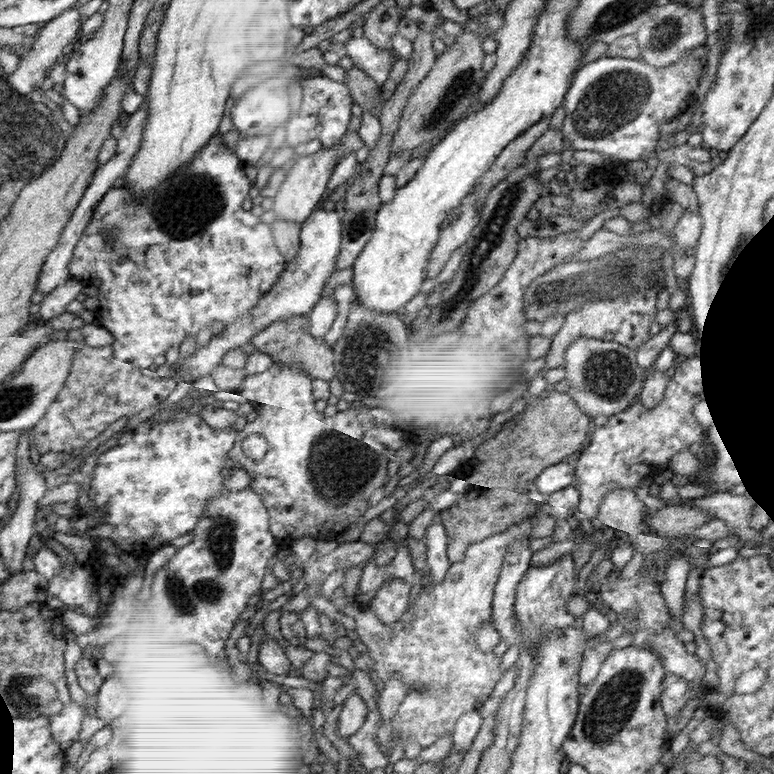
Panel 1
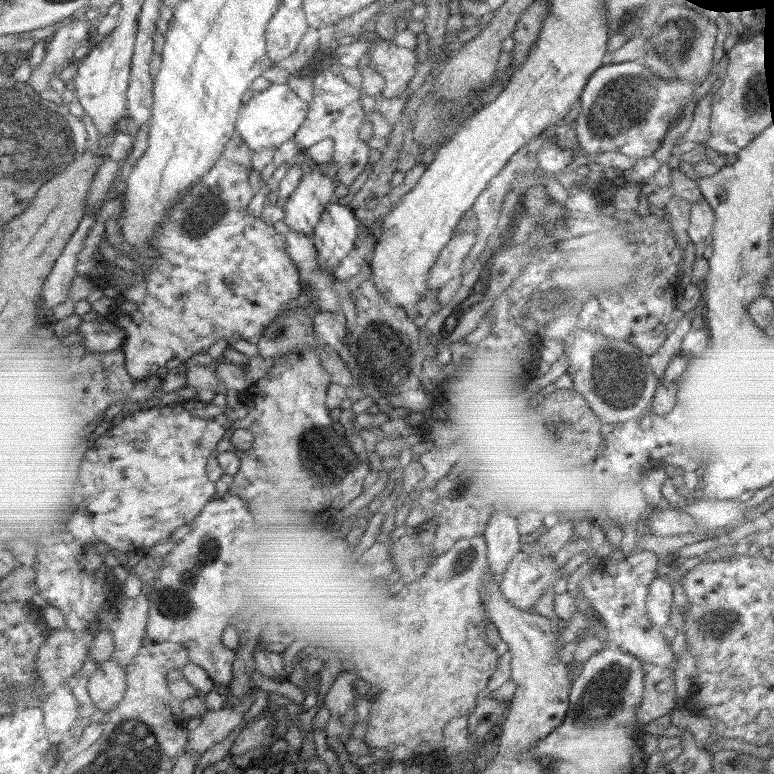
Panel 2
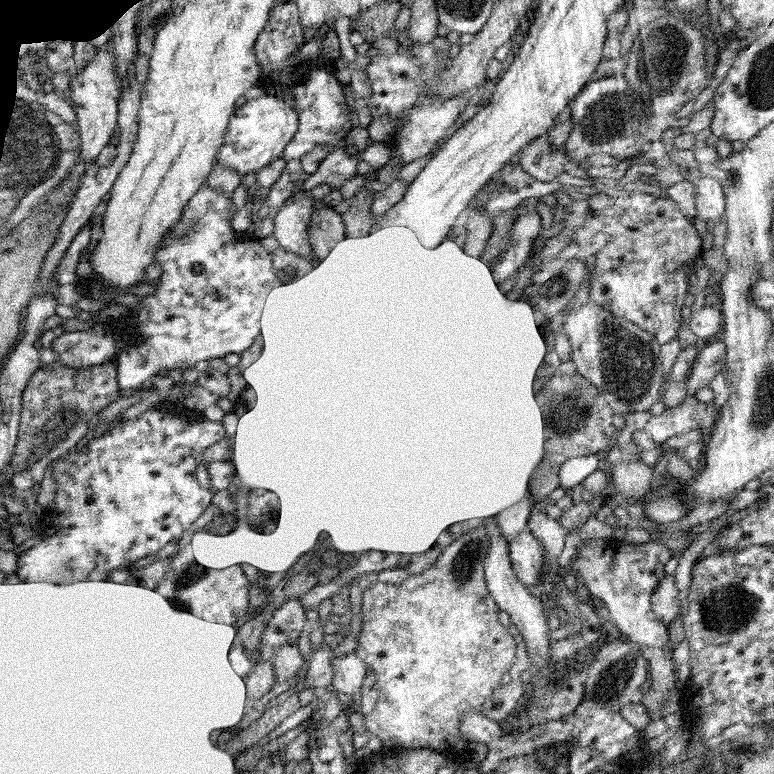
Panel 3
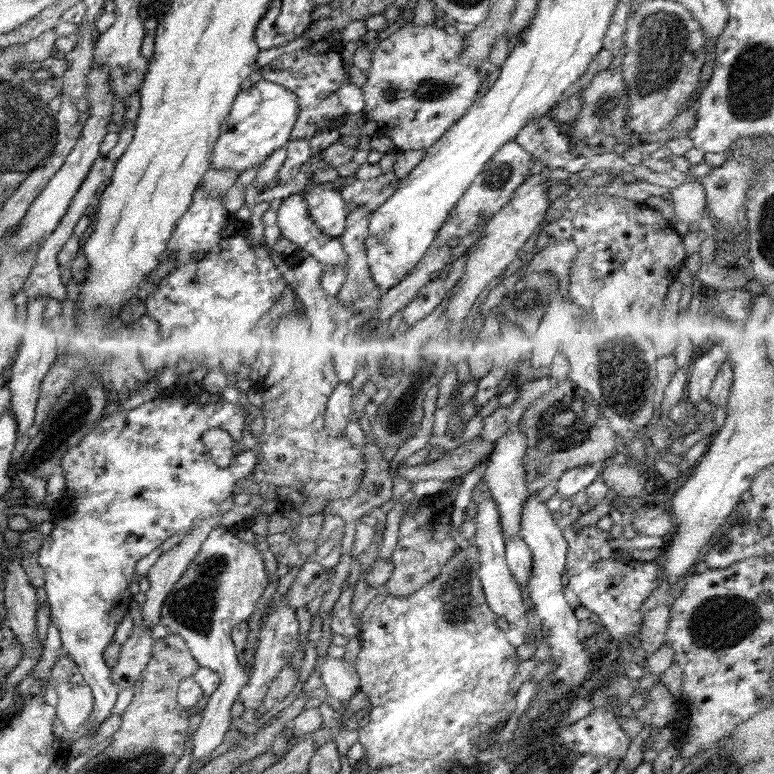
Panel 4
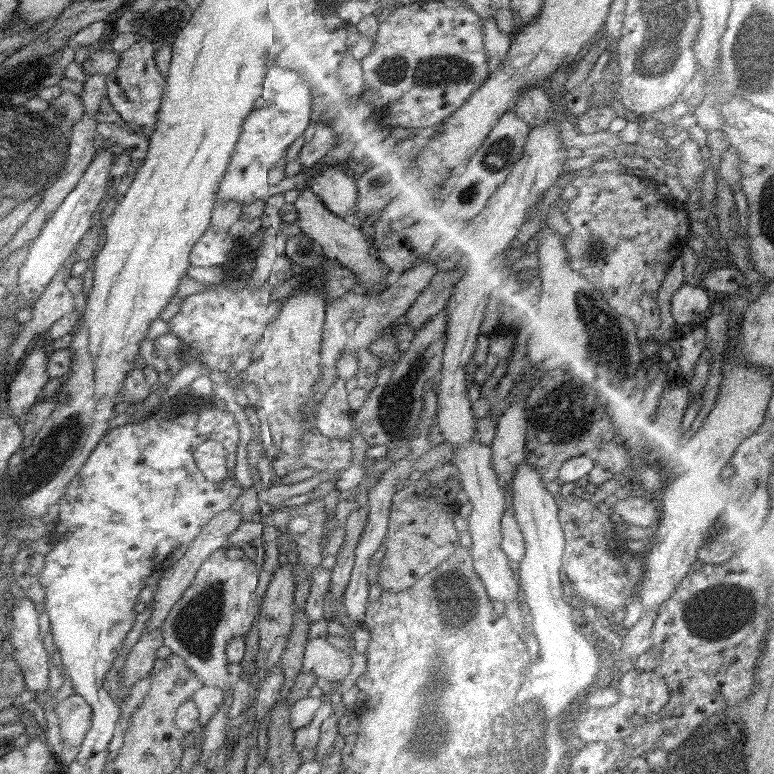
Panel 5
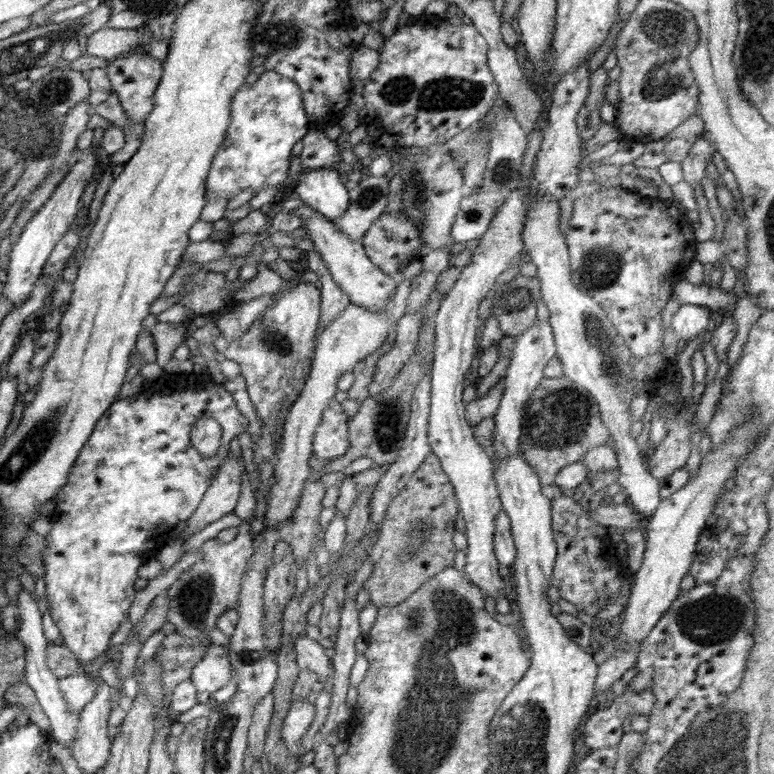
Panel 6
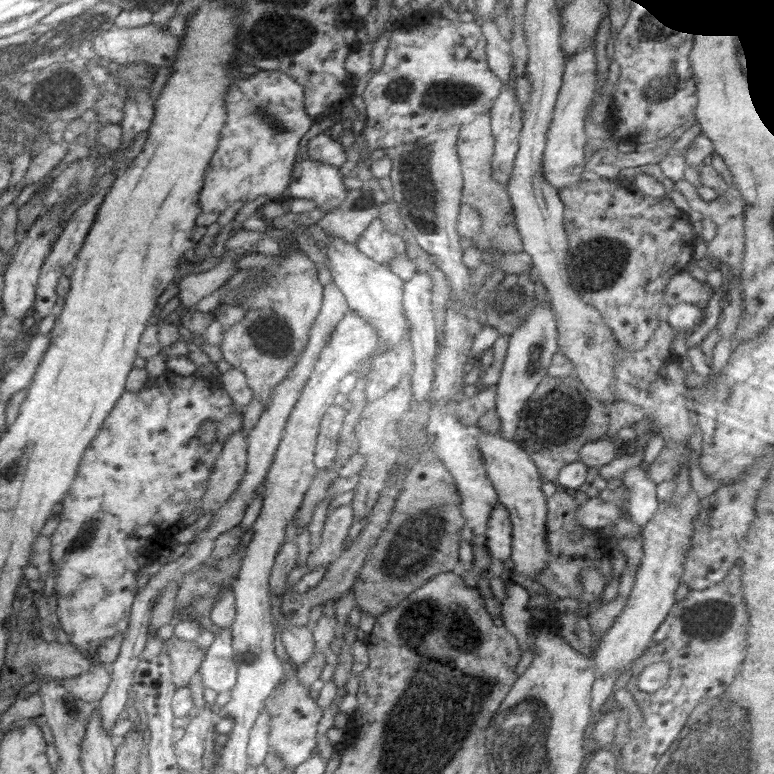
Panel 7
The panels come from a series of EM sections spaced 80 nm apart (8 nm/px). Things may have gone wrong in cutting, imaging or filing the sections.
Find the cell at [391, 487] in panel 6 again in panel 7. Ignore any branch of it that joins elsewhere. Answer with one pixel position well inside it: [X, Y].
[417, 305]

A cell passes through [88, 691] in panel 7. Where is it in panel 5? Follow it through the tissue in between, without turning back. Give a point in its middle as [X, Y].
[76, 716]

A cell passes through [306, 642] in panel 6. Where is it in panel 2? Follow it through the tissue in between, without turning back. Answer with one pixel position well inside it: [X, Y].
[340, 699]

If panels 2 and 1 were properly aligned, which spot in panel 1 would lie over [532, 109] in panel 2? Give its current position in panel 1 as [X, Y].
[519, 106]

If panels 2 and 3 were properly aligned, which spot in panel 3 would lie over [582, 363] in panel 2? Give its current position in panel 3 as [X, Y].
[592, 351]

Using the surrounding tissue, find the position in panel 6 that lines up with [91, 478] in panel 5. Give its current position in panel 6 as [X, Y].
[86, 457]

